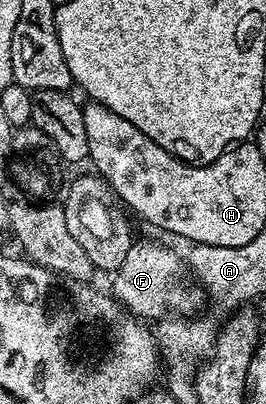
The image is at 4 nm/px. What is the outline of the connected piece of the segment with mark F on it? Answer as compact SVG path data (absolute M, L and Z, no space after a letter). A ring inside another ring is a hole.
M133 240L122 265L114 273L113 295L136 318L153 321L176 303L176 292L184 274L184 263L177 253L152 240Z

